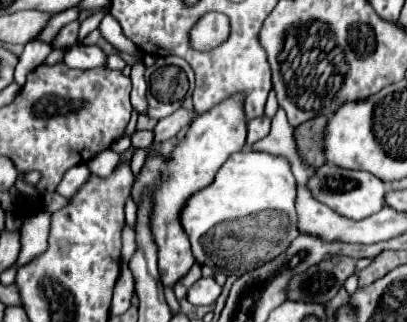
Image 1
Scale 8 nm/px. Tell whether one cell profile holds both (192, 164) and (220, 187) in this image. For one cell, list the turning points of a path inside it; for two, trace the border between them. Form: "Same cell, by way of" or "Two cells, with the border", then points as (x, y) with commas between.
Two cells, with the border (190, 198), (195, 192), (199, 192), (199, 190), (213, 182), (215, 174), (228, 158)

